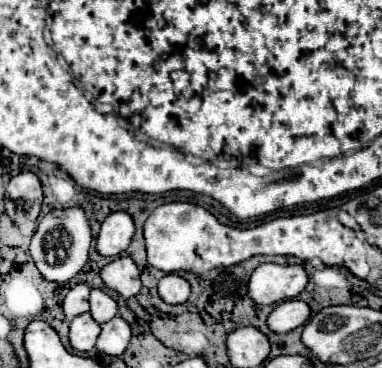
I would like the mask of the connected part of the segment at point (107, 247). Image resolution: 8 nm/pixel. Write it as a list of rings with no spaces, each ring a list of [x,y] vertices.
[[[113,212],[101,224],[97,238],[97,252],[103,256],[119,256],[131,244],[135,234],[133,218],[127,212]]]

